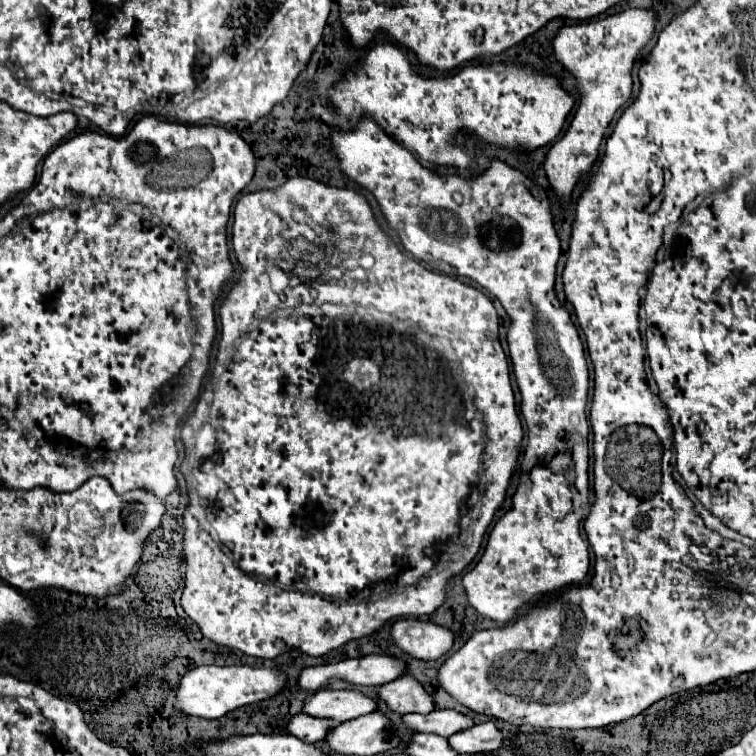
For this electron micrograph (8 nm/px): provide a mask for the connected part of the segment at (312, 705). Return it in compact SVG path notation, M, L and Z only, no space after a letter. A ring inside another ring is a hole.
M319 690L303 706L305 714L315 718L333 718L335 722L347 722L375 710L377 702L355 690Z

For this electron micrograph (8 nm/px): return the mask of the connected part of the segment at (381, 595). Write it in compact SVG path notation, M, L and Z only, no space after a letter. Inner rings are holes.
M295 176L291 180L287 180L283 186L279 188L273 188L273 190L257 190L257 192L251 192L251 194L243 194L237 204L235 204L235 210L233 210L233 226L231 226L231 242L233 242L233 252L237 256L237 262L241 266L241 276L235 280L233 288L229 290L229 294L223 298L221 302L221 308L219 308L219 320L221 320L221 338L219 338L219 344L217 344L217 376L215 376L215 384L211 388L213 396L211 400L207 402L207 398L203 398L201 394L201 400L197 404L197 408L183 420L183 426L181 426L181 442L185 447L184 460L180 465L180 472L186 479L188 492L197 492L209 506L211 506L211 512L213 512L213 530L217 532L217 538L219 542L215 542L209 532L205 532L199 522L189 514L185 512L183 514L183 554L185 554L185 564L187 564L187 584L185 584L185 590L183 590L183 598L181 598L181 606L185 610L185 614L201 628L203 636L209 638L211 642L215 644L221 644L221 646L227 646L227 648L233 648L233 650L241 650L249 656L255 656L255 658L265 658L265 660L271 660L283 652L287 652L289 648L297 648L309 656L323 656L331 650L337 650L339 646L347 644L349 640L357 640L357 638L363 638L363 636L371 636L375 632L379 632L383 628L383 624L391 618L399 618L399 616L427 616L431 612L435 612L447 598L447 584L451 580L451 576L457 576L465 570L467 564L473 562L473 558L477 556L479 548L481 548L481 540L483 540L483 534L487 530L487 526L491 524L495 512L501 508L503 500L505 500L505 494L507 494L507 488L511 484L511 476L515 474L515 466L517 466L517 458L519 458L519 452L521 452L521 440L523 440L523 428L521 428L521 420L517 416L517 410L515 410L515 398L513 398L513 388L511 388L511 378L509 378L509 364L507 364L507 358L505 358L505 352L501 348L501 342L499 342L499 318L497 318L497 312L491 304L491 300L479 292L477 288L473 286L467 286L463 284L461 280L457 278L451 278L451 276L445 276L445 274L439 274L439 272L433 272L433 270L427 270L425 266L421 266L417 260L411 260L407 258L397 246L395 242L387 236L387 232L377 224L375 216L373 216L373 210L369 206L369 202L365 200L365 196L357 194L355 190L345 190L345 188L333 188L333 186L325 186L323 182L317 182L313 178L307 178L307 176ZM297 240L311 240L313 244L321 244L323 246L323 260L329 260L329 278L357 278L359 276L359 282L351 282L351 284L335 284L335 302L337 304L353 304L353 305L335 305L331 303L326 303L326 313L320 316L305 316L301 314L301 310L293 310L287 318L277 318L277 320L271 320L269 312L273 312L275 308L279 308L279 302L273 302L269 300L271 298L271 288L269 288L269 294L261 290L261 284L269 284L269 274L267 274L267 264L269 260L275 260L275 258L281 258L281 252L287 248L291 248L293 244L297 244ZM477 410L481 413L483 417L483 422L487 422L487 444L485 444L485 436L483 436L483 426L477 428L473 426L473 420L471 420L471 414ZM483 468L483 476L489 478L489 486L487 486L486 492L482 495L482 506L481 514L477 510L477 518L479 522L475 522L475 518L469 514L471 510L471 504L469 504L469 496L473 492L473 486L475 486L475 480L479 476L479 470ZM443 562L445 568L443 572L441 570L435 570L437 566L441 566Z

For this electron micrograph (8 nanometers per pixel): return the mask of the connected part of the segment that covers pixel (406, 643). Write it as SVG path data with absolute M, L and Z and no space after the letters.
M411 618L397 620L391 628L391 636L405 654L419 660L439 660L455 642L455 634L449 628Z

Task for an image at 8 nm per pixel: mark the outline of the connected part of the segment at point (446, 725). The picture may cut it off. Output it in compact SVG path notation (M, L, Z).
M433 710L431 714L405 714L403 720L415 732L433 732L445 738L475 726L469 716L463 716L455 710Z

